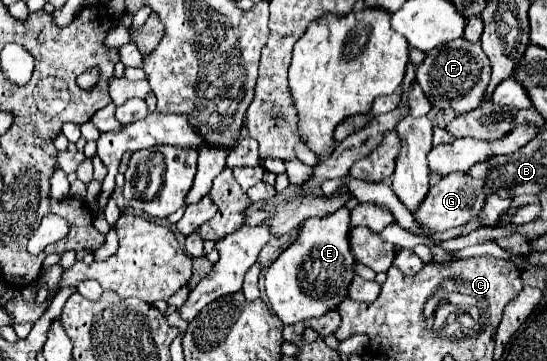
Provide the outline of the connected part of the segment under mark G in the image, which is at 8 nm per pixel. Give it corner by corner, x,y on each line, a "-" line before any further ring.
452,172
446,178
442,178
440,182
436,182
434,186
430,186
426,202
422,202
422,206
418,208
418,214
414,214
414,218
430,228
432,232
442,232
454,226
462,226
468,220
476,218
478,212
484,206
484,182
482,178
472,178
470,174
462,174
462,172

